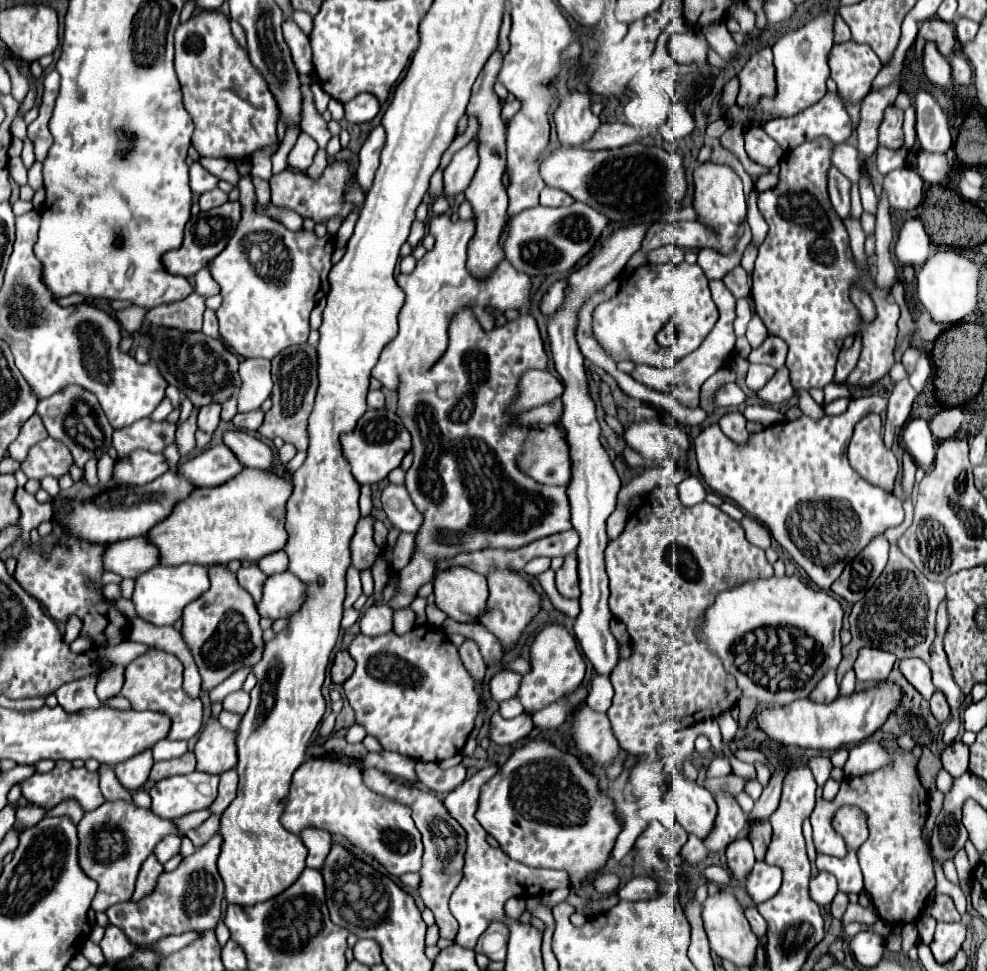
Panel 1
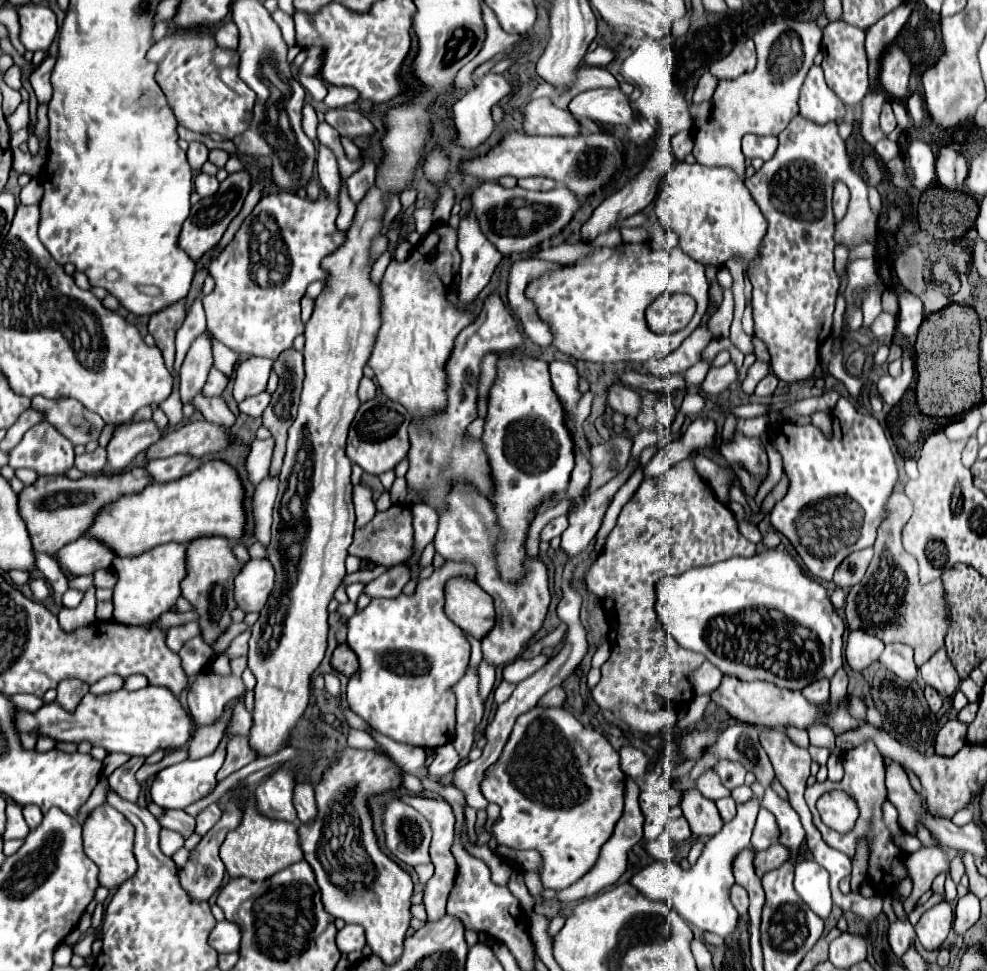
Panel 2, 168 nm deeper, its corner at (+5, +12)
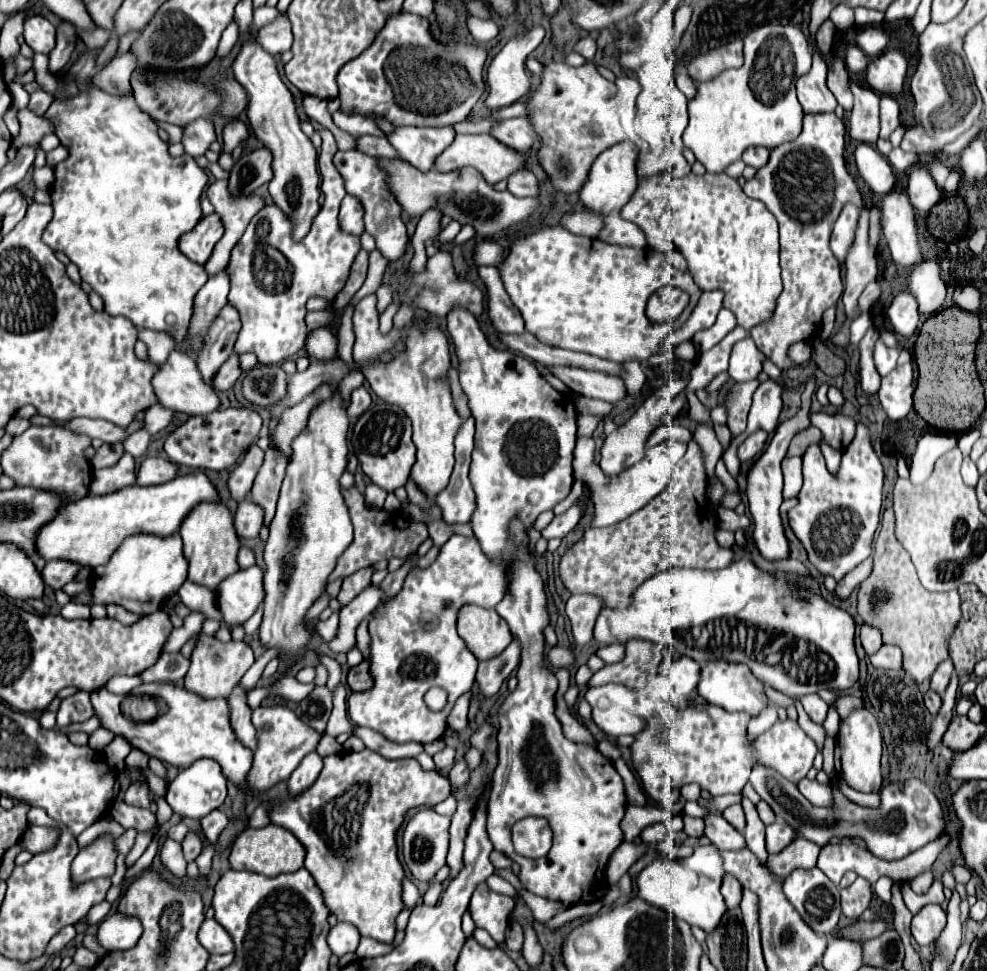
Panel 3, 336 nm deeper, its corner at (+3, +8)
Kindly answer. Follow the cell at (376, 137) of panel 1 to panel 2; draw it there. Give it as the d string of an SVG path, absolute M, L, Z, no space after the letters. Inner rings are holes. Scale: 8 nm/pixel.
M366 157L364 167L346 179L350 199L354 203L360 203L360 199L364 199L364 195L368 193L368 187L372 187L372 183L376 183L376 169L374 169L372 159Z

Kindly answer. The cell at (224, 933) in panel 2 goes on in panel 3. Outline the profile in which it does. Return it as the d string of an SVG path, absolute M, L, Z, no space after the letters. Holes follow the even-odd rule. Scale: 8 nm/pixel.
M206 919L200 927L198 933L200 943L210 951L210 953L232 953L234 951L234 941L228 935L228 931L214 919Z

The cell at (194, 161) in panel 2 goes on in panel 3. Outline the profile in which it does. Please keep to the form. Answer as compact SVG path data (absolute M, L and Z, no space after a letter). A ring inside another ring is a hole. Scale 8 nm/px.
M194 121L184 129L184 149L192 157L204 157L204 153L210 149L210 145L216 141L214 123L210 121Z

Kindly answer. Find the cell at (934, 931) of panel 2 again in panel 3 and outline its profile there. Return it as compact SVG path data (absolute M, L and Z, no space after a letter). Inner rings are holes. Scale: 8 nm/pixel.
M926 905L912 919L912 937L920 947L932 945L946 927L946 911L940 905Z

